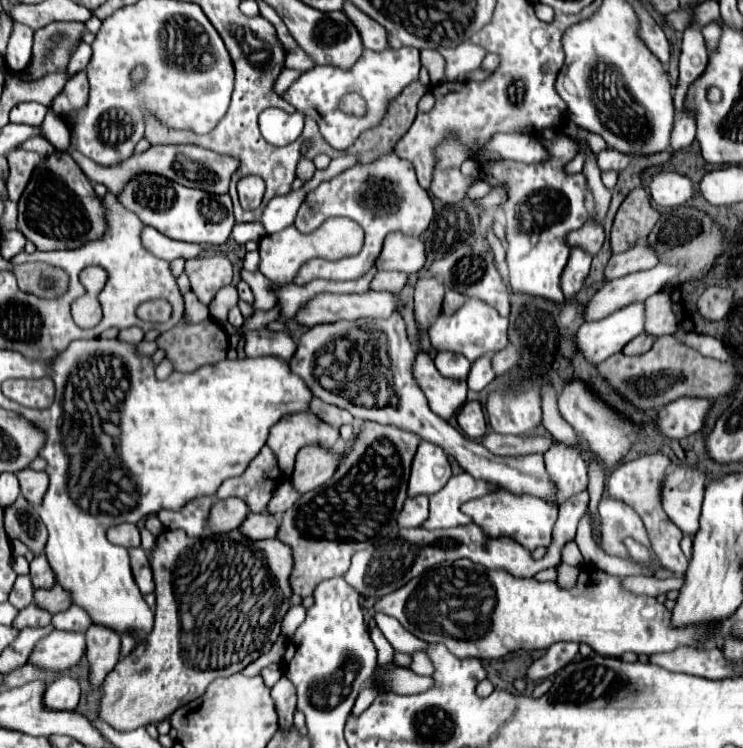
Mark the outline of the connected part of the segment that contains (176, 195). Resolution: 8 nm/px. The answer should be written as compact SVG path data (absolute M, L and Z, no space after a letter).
M139 173L137 177L133 177L125 185L125 189L117 193L117 201L121 201L125 209L133 211L145 225L177 241L223 245L235 225L229 195L213 195L201 189L189 189L155 173Z

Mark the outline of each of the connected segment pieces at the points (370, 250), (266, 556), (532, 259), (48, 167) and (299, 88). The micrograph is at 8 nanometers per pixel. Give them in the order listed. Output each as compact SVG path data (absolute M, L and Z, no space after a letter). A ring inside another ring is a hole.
M395 153L381 157L373 165L355 165L351 169L345 169L331 181L321 183L315 191L311 191L305 201L301 203L301 209L295 219L295 227L301 233L313 233L321 227L321 223L329 217L349 217L361 225L365 231L365 243L363 249L357 255L339 259L339 261L325 261L325 259L309 259L305 265L301 265L299 273L295 275L295 285L307 285L313 279L331 279L331 281L347 281L361 277L371 265L377 261L383 239L387 233L401 231L411 237L419 237L433 219L433 203L429 199L429 193L419 187L417 175L413 165L409 161L399 159Z
M233 529L233 531L227 533L227 535L205 535L205 537L191 539L185 531L163 531L163 533L157 537L157 547L155 547L155 551L153 551L153 555L151 555L151 567L153 567L155 595L157 595L155 625L153 625L151 633L149 633L123 661L119 661L119 663L115 665L115 669L113 669L113 671L105 677L105 681L103 681L103 697L101 697L101 711L99 711L99 717L101 717L105 723L109 723L109 725L113 725L115 729L119 729L119 731L131 731L131 729L137 729L137 727L145 727L145 725L149 725L149 723L159 723L159 721L167 719L171 713L175 713L179 707L183 707L183 705L195 701L197 697L201 697L201 693L205 693L205 689L209 687L209 683L213 683L215 679L219 679L219 677L229 677L229 675L233 675L233 673L245 669L255 657L263 655L265 651L269 651L269 649L273 647L273 643L275 643L277 637L279 637L279 621L281 621L281 617L285 617L285 613L287 613L289 607L291 607L291 595L293 595L293 591L291 591L289 573L291 573L291 569L293 569L293 551L289 549L289 545L283 545L283 543L277 541L275 537L273 537L273 539L263 539L263 541L253 541L253 539L241 535L239 531ZM181 555L185 555L185 577L173 577L173 589L177 589L177 601L175 601L175 595L173 595L173 591L171 591L171 569L175 569L175 565L179 563L179 557L181 557ZM251 651L253 651L251 657L243 657L243 661L233 663L233 661L237 661L237 657L241 657L241 653L251 653Z
M545 129L539 133L541 143L549 151L551 159L537 165L501 161L499 165L489 165L483 169L481 179L489 181L493 187L507 185L509 199L503 205L507 217L507 265L511 277L511 289L521 295L541 297L551 303L563 303L561 293L561 273L569 259L569 247L565 245L565 235L579 229L587 219L589 211L585 207L587 181L579 175L565 175L563 167L577 155L577 145L557 129Z
M67 153L47 155L35 169L19 199L19 231L39 251L79 249L87 241L97 241L107 231L103 199L95 195L75 159Z
M415 47L389 49L381 53L367 49L351 69L335 69L333 65L321 65L317 69L305 71L283 95L283 99L289 101L297 109L297 113L313 117L319 123L321 135L333 149L347 149L365 129L371 129L381 121L387 103L393 97L397 97L403 91L403 87L417 81L419 69L421 61L419 61L419 51ZM347 93L359 93L365 99L367 113L363 117L355 117L339 109L339 101Z

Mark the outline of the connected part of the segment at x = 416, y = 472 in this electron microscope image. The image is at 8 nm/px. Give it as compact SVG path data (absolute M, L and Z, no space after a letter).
M421 441L413 457L411 477L409 477L409 495L433 495L437 493L447 479L451 477L451 465L447 453L433 443Z

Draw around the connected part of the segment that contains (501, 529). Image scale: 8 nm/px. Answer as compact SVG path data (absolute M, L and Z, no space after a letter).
M499 487L497 493L467 501L461 509L465 515L469 515L473 519L473 523L481 525L481 529L485 533L489 533L491 537L501 537L501 535L511 537L511 539L519 541L523 547L527 547L529 551L533 551L537 547L549 547L553 541L553 523L557 519L557 509L537 497L513 495Z

